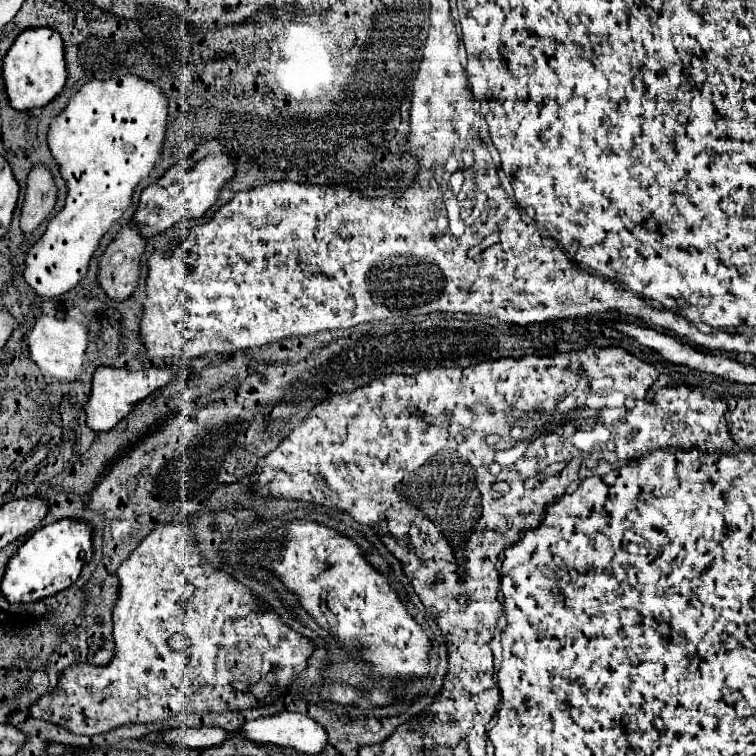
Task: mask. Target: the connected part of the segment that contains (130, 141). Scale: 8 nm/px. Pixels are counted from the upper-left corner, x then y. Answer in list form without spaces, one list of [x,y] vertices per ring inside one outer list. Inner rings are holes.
[[[119,77],[111,81],[85,83],[65,105],[65,109],[51,119],[47,131],[49,151],[59,165],[61,177],[67,185],[63,209],[49,221],[41,239],[27,251],[25,257],[25,283],[41,297],[57,297],[73,289],[85,275],[91,255],[95,253],[105,231],[125,213],[131,203],[133,189],[149,175],[157,163],[163,147],[167,125],[167,99],[157,85],[139,77]]]

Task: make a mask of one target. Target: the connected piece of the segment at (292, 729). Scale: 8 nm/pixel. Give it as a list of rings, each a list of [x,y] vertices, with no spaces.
[[[275,713],[245,723],[243,733],[257,743],[275,743],[303,753],[319,753],[327,743],[327,733],[319,723],[301,713]]]

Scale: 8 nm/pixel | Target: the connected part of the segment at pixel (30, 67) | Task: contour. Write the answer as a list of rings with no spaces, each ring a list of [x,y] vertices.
[[[39,27],[39,29],[25,29],[13,41],[11,49],[3,57],[3,85],[9,99],[9,105],[17,111],[29,111],[47,105],[53,101],[67,81],[65,71],[65,57],[63,57],[63,43],[59,33]]]

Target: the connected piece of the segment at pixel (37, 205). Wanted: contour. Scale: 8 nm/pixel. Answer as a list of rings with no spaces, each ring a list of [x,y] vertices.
[[[33,167],[27,179],[25,201],[21,209],[21,231],[31,233],[51,213],[57,199],[57,187],[45,167]]]

